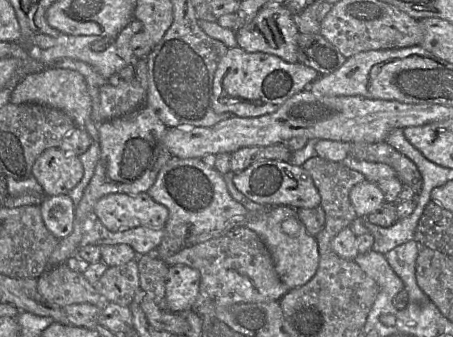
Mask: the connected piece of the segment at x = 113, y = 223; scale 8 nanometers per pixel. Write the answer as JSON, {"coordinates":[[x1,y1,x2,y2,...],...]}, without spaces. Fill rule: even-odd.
{"coordinates":[[147,192,107,194,94,207,94,218,113,232,141,226,163,228,168,216,167,207,153,200]]}

